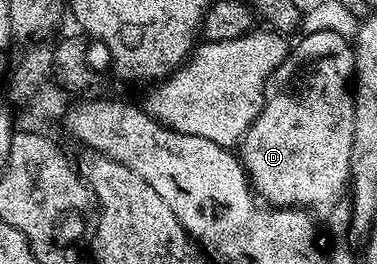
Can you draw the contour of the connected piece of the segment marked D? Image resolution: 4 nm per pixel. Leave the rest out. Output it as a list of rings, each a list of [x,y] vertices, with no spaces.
[[[310,33],[301,39],[301,43],[289,50],[286,59],[266,81],[264,107],[244,134],[238,154],[257,196],[263,202],[273,207],[294,207],[327,213],[345,198],[352,177],[350,149],[354,145],[356,101],[350,80],[354,75],[356,56],[353,44],[338,33]]]

